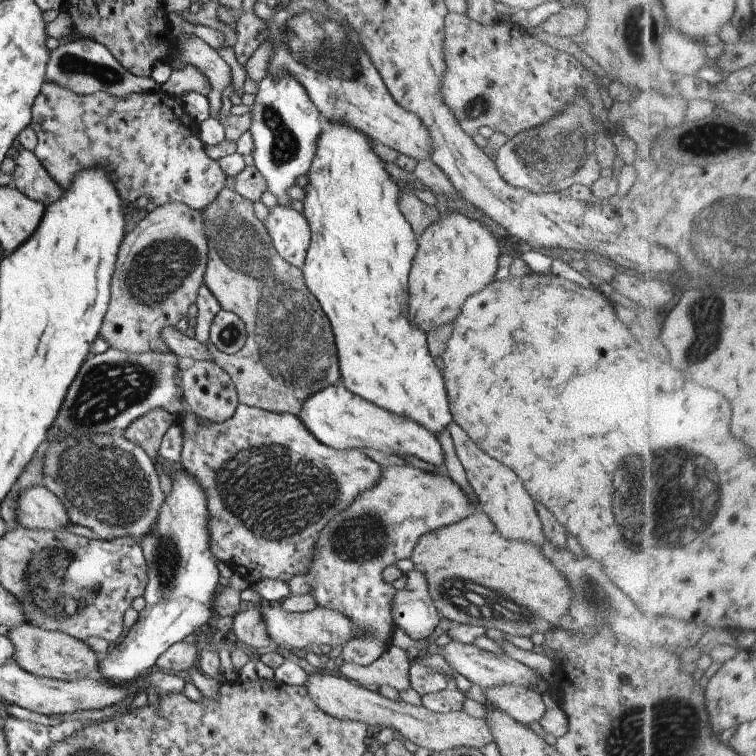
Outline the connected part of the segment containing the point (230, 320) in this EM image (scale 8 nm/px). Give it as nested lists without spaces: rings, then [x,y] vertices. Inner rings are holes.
[[[220,309],[211,320],[208,339],[218,351],[233,354],[240,350],[246,341],[243,322],[237,314]]]

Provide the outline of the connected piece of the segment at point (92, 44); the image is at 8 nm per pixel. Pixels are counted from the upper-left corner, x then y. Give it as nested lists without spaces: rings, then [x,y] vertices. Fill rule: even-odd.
[[[80,38],[60,45],[49,52],[45,64],[45,81],[55,82],[57,86],[67,88],[73,94],[94,94],[105,92],[116,98],[125,98],[127,94],[159,92],[160,86],[150,77],[133,76],[115,61],[115,58],[99,43],[89,38]]]

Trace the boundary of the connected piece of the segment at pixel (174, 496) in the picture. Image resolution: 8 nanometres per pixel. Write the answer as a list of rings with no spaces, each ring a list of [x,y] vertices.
[[[173,466],[169,476],[171,490],[161,502],[151,534],[137,540],[147,564],[147,586],[142,595],[145,607],[107,656],[97,660],[96,673],[92,675],[115,686],[135,682],[141,672],[155,665],[159,654],[188,634],[196,633],[195,628],[207,625],[213,616],[213,600],[222,580],[209,552],[205,496],[199,482],[182,468]]]

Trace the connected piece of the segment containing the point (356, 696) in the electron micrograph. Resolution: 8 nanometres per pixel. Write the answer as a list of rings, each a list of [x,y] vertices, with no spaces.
[[[307,669],[307,682],[303,684],[309,700],[328,716],[338,720],[363,722],[367,727],[390,728],[397,732],[404,740],[408,740],[417,747],[434,752],[444,752],[455,746],[465,746],[481,750],[485,744],[493,741],[491,730],[484,719],[474,718],[462,711],[447,713],[429,712],[420,706],[411,706],[399,700],[389,700],[369,692],[347,678],[339,678],[328,674],[319,674],[314,669]]]

